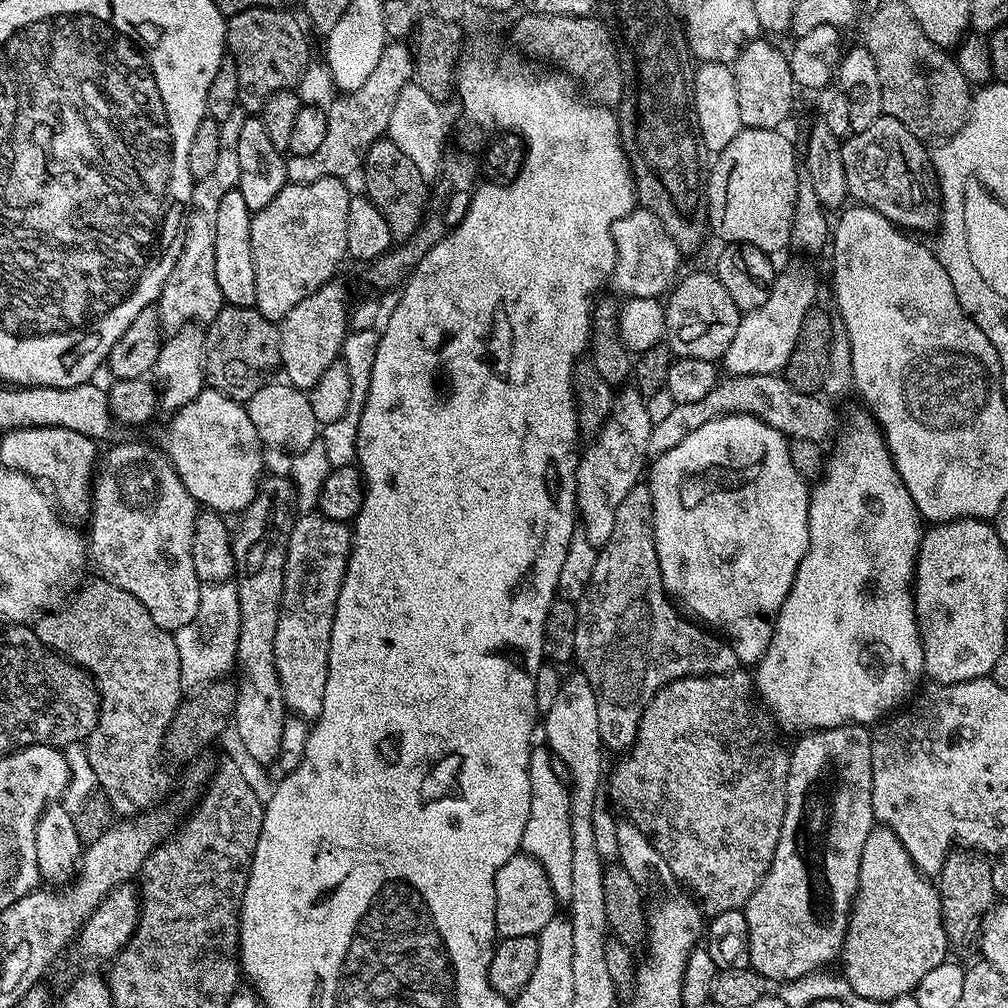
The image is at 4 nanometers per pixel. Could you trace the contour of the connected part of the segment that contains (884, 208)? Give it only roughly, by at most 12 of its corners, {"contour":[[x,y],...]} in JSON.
{"contour":[[888,115],[840,146],[849,197],[935,233],[925,141]]}

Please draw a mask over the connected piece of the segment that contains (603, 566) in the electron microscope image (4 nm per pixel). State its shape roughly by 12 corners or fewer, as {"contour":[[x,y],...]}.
{"contour":[[652,495],[618,502],[576,604],[601,745],[683,676],[737,671],[664,591]]}

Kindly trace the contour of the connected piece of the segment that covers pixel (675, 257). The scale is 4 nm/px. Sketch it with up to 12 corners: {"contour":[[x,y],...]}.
{"contour":[[650,209],[612,223],[610,288],[663,297],[681,271],[680,247]]}

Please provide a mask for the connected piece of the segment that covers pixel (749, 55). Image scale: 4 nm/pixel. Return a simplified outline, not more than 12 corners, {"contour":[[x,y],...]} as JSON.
{"contour":[[757,38],[731,65],[741,122],[779,129],[792,112],[788,58]]}

